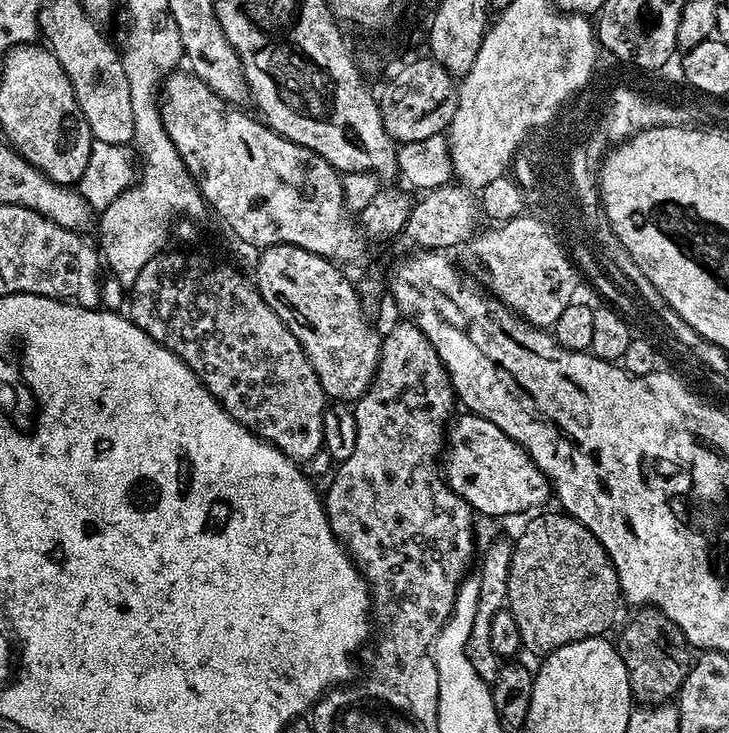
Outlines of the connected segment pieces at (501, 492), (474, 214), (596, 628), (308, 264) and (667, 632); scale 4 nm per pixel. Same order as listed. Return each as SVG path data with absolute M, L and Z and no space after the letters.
M464 414L454 424L446 436L442 475L448 487L453 488L472 507L473 513L480 515L481 512L484 518L516 516L519 512L531 513L544 506L539 504L546 503L548 496L550 500L550 485L543 470L532 461L521 444L498 430L494 422L481 416Z
M449 182L441 188L425 191L421 200L412 206L412 213L402 233L416 250L453 250L459 249L476 235L481 227L482 209L477 197L459 182Z
M541 511L539 514L536 514L541 514L541 516L533 515L531 517L533 520L525 526L524 533L514 540L512 545L512 561L510 562L509 570L509 594L506 608L513 614L514 622L518 626L518 633L522 634L524 648L527 649L527 651L540 652L539 654L553 652L555 648L561 648L570 642L578 642L579 640L590 638L591 636L604 636L605 633L607 633L607 628L612 624L612 619L616 616L616 607L622 604L618 574L614 570L614 566L610 562L606 550L598 542L598 538L594 538L594 534L590 534L590 530L586 530L586 526L582 526L582 522L578 522L563 511L555 511L556 512Z
M275 244L259 253L260 261L256 264L254 283L262 294L266 306L286 322L290 334L298 338L310 366L314 366L314 374L318 374L318 382L322 386L325 397L332 402L355 402L364 397L364 392L376 377L380 361L381 333L376 333L374 325L368 321L365 305L355 283L351 284L337 265L324 256L314 254L310 250L302 250L289 244Z
M640 606L633 612L636 613L629 618L618 639L620 657L626 662L626 674L630 678L632 699L640 706L667 704L679 693L686 674L692 669L693 649L682 630L657 608Z

